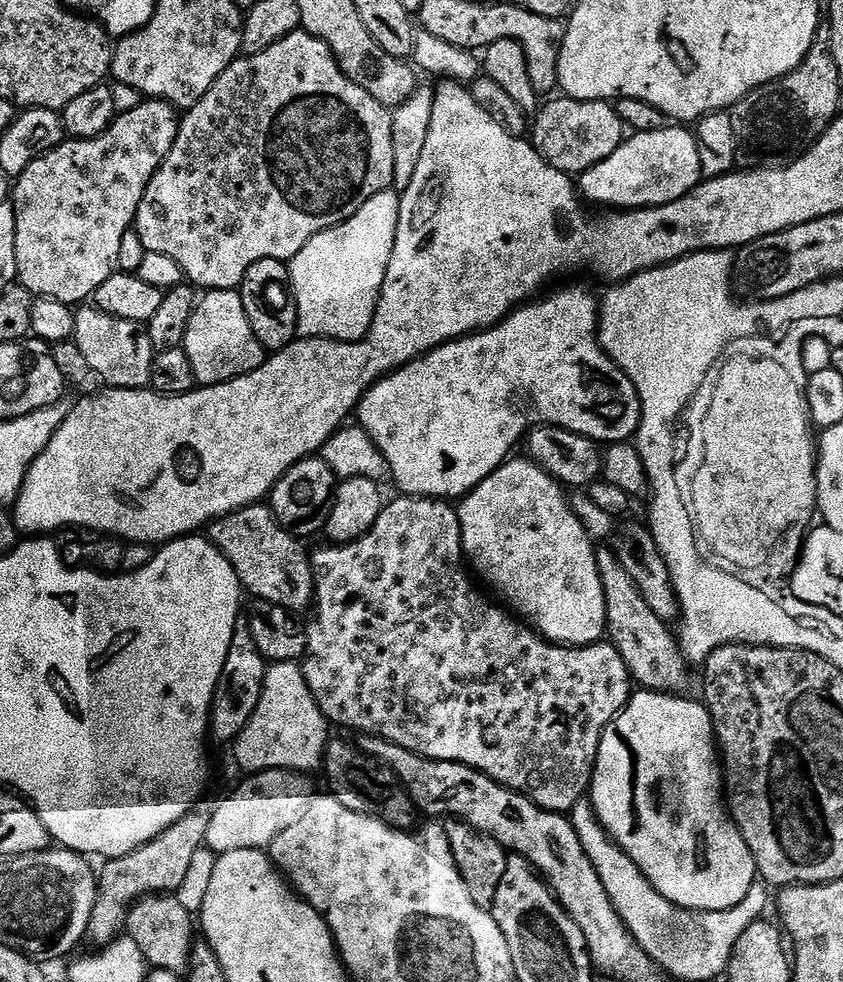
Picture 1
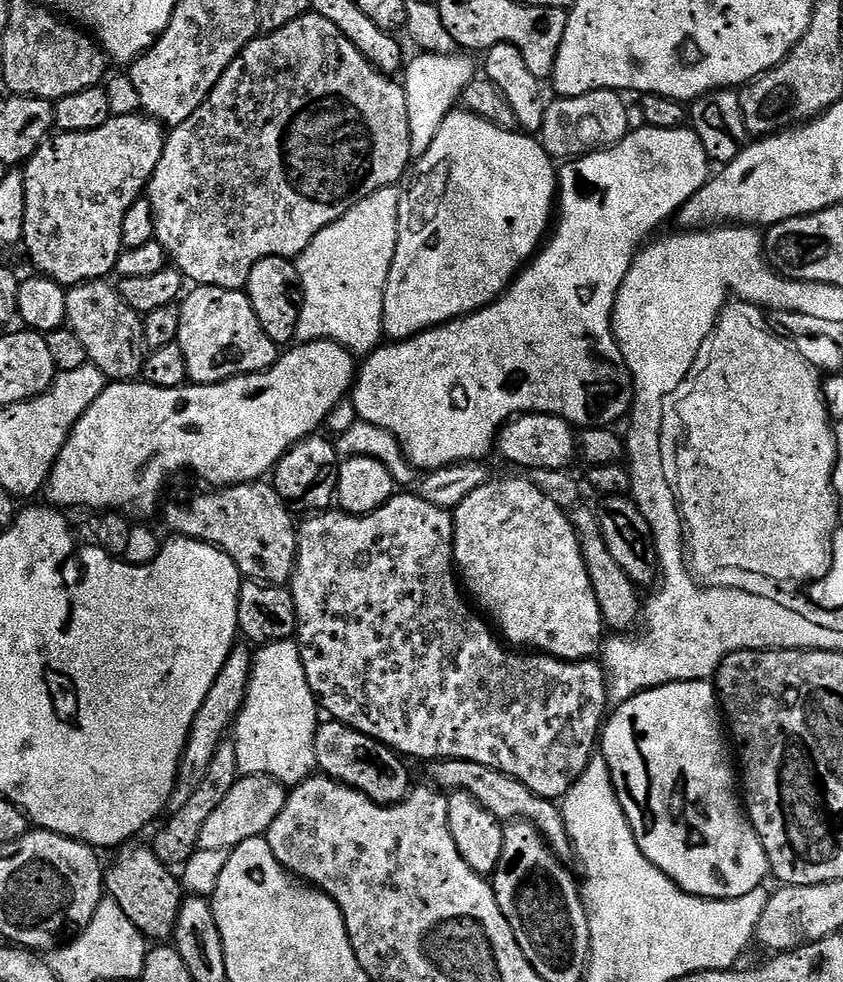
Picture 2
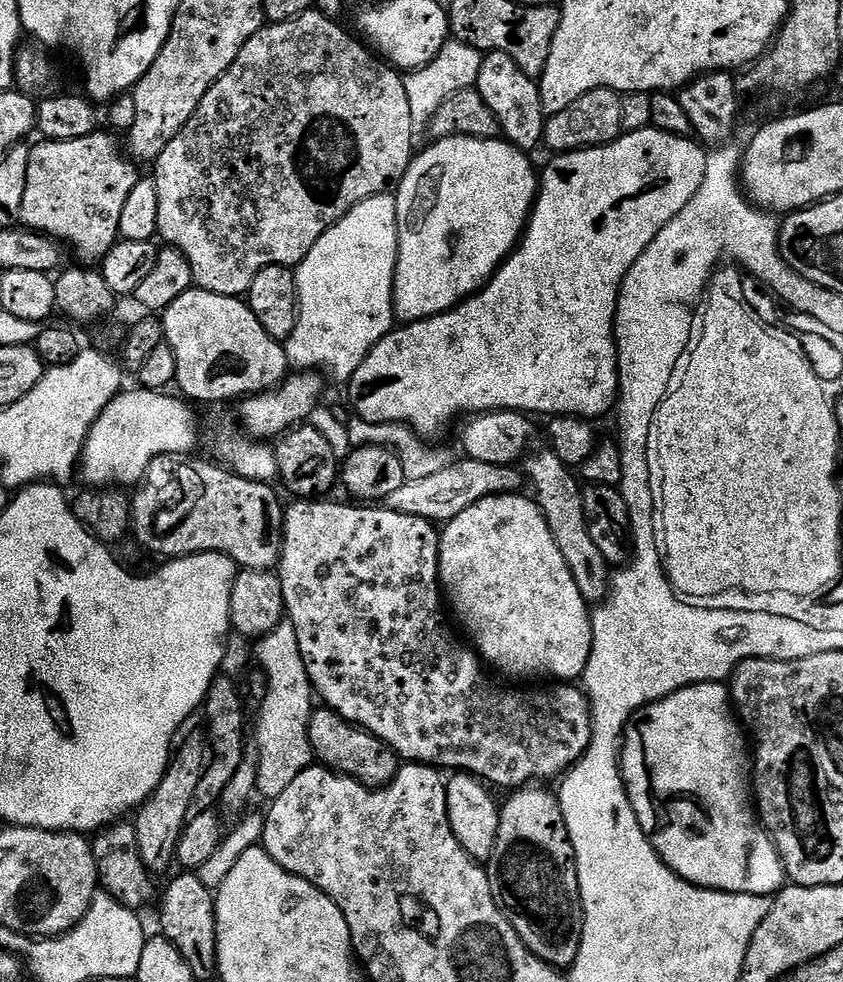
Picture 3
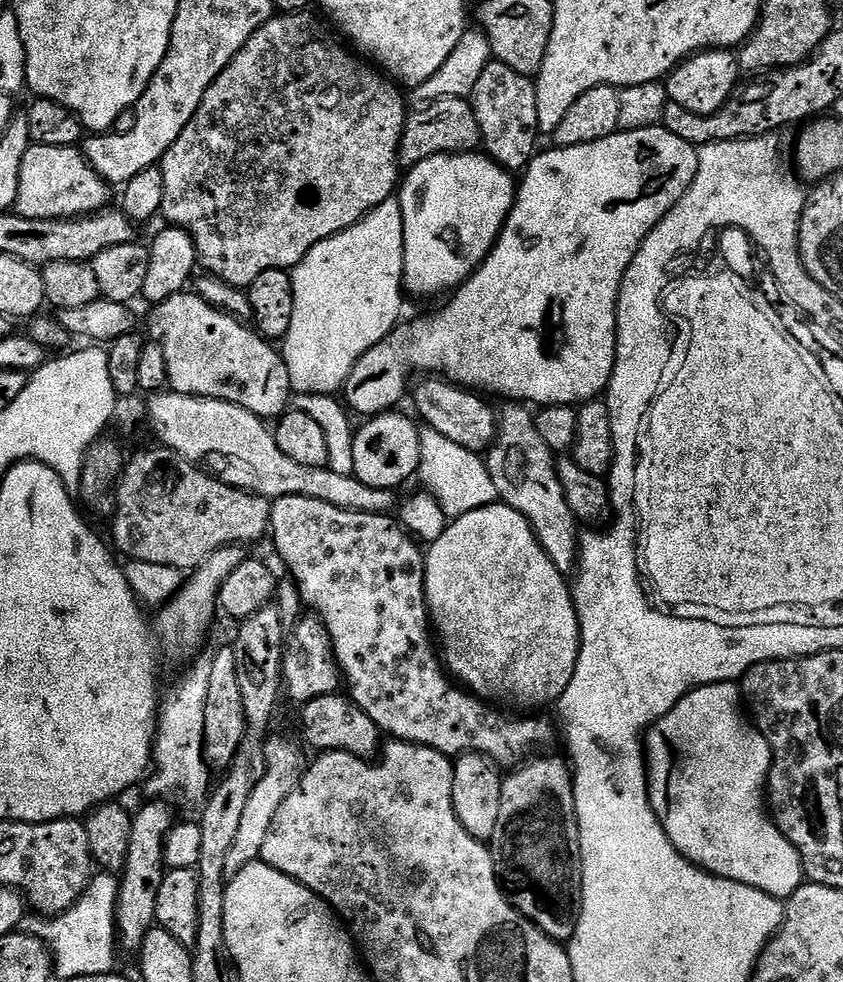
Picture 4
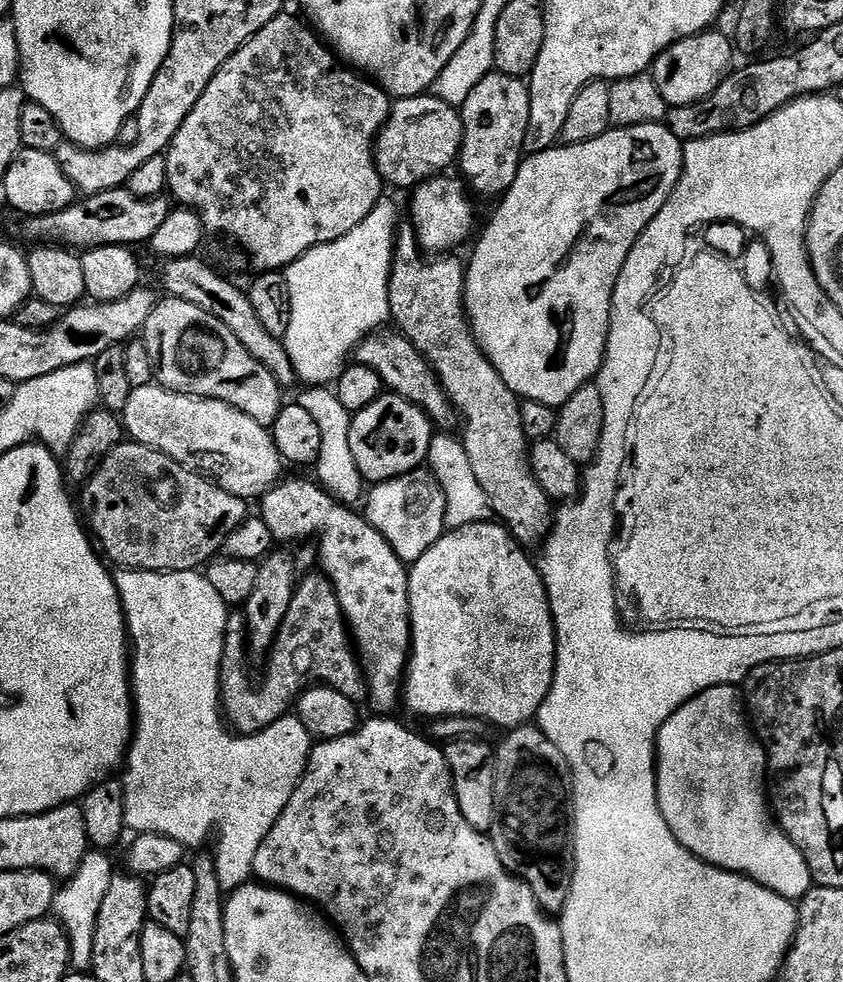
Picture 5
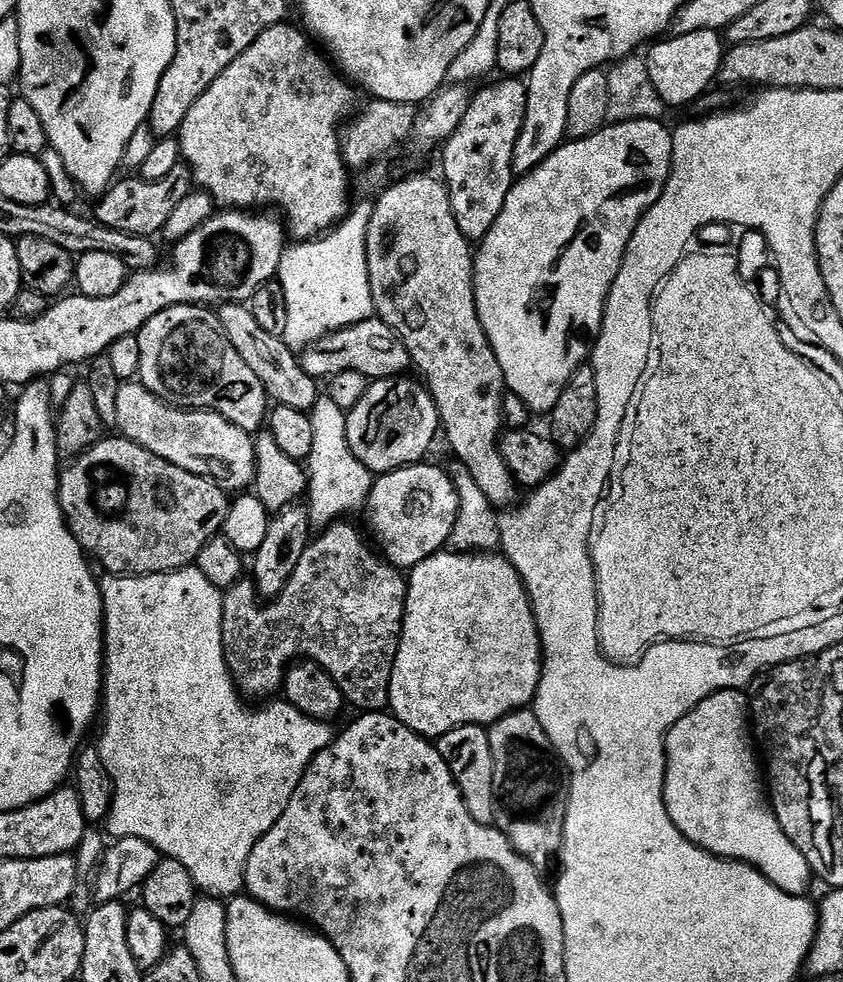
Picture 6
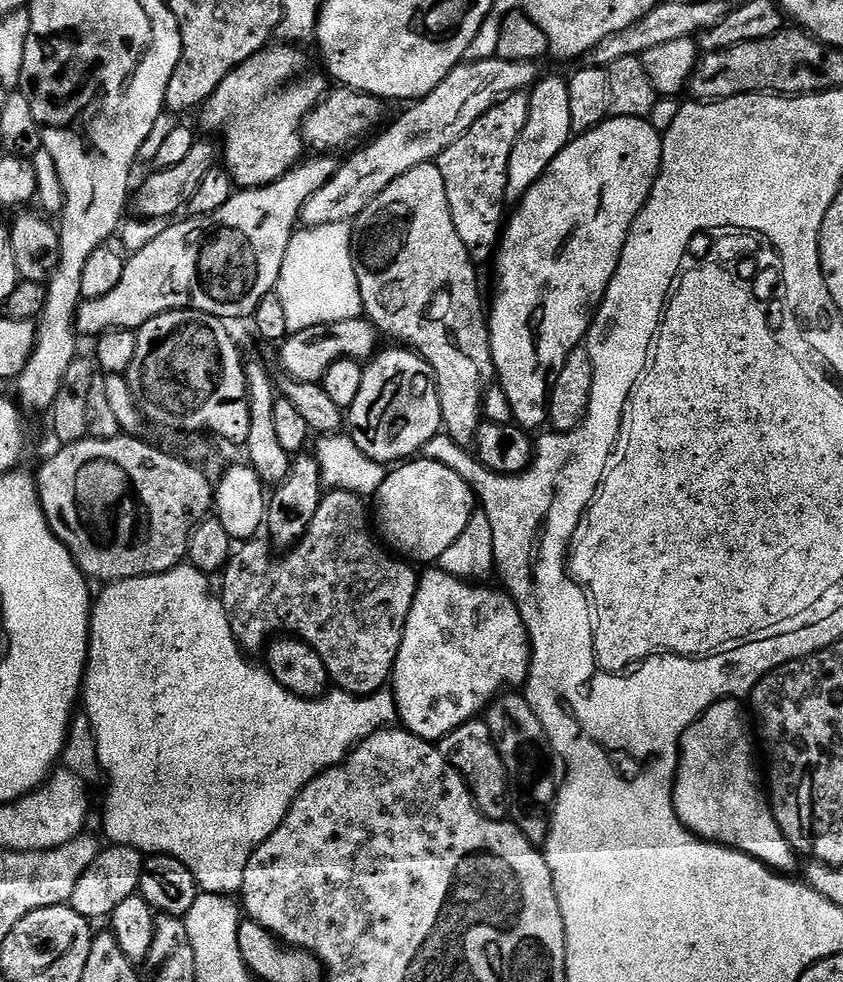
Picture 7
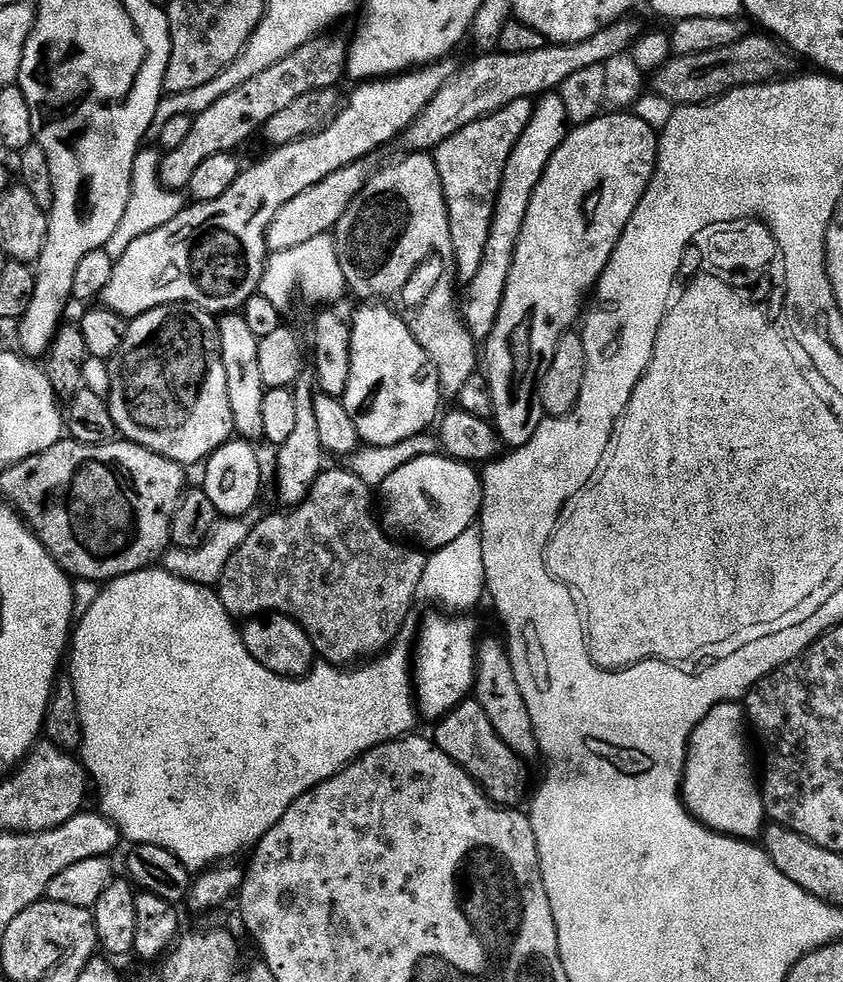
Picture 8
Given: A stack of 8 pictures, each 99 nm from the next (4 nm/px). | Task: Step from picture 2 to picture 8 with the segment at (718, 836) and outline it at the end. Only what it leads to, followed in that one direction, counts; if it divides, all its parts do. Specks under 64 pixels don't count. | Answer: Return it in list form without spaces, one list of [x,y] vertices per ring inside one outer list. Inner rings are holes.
[[[743,703],[714,706],[714,710],[698,722],[688,740],[682,800],[688,805],[688,811],[707,828],[735,836],[737,840],[752,842],[766,827],[766,813],[758,768],[748,757],[748,736],[750,740],[750,725]]]

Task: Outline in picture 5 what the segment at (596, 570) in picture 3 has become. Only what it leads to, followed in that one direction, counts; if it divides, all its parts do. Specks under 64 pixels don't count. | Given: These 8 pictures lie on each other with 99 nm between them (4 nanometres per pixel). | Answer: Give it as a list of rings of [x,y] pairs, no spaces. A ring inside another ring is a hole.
[[[401,227],[396,234],[396,253],[392,256],[392,273],[390,274],[390,320],[412,345],[426,357],[429,364],[440,379],[441,386],[446,390],[453,408],[462,417],[462,439],[466,446],[466,454],[470,457],[470,467],[478,477],[482,490],[486,490],[486,498],[490,498],[492,515],[499,523],[511,532],[522,546],[528,544],[543,545],[554,523],[554,504],[548,495],[538,486],[531,468],[528,467],[530,441],[522,430],[522,414],[519,396],[513,394],[510,386],[494,370],[494,366],[486,358],[480,348],[472,325],[464,311],[464,277],[466,268],[463,263],[456,261],[452,254],[440,254],[429,258],[422,251],[420,241],[416,239],[415,227]]]

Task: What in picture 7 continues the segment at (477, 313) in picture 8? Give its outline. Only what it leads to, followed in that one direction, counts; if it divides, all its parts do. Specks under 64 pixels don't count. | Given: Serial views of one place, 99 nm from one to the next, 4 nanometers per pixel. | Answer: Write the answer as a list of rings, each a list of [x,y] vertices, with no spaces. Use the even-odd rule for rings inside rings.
[[[544,80],[531,89],[530,92],[530,118],[526,118],[526,126],[510,154],[510,166],[506,178],[505,201],[519,202],[542,178],[542,174],[558,158],[558,154],[573,139],[574,133],[570,126],[570,94],[568,93],[568,81]],[[512,200],[512,201],[511,201]]]

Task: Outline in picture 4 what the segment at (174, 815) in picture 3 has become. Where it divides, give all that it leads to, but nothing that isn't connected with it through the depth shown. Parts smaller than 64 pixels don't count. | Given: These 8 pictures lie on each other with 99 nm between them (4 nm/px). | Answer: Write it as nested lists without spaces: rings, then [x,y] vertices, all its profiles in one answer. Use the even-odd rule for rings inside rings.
[[[148,802],[145,808],[135,809],[130,830],[130,850],[126,854],[124,871],[119,877],[120,893],[116,903],[116,935],[121,949],[139,953],[146,934],[156,924],[158,889],[166,871],[164,843],[170,834],[174,817],[167,803]]]

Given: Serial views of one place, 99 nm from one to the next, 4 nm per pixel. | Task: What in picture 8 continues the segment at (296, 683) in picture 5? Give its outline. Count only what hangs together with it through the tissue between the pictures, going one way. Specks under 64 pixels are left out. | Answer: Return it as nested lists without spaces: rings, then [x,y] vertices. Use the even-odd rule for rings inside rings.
[[[331,468],[321,472],[310,490],[310,494],[298,507],[279,510],[280,512],[274,513],[273,516],[268,516],[265,520],[255,521],[252,524],[246,542],[242,542],[242,546],[238,546],[238,550],[234,550],[234,558],[230,558],[230,562],[226,562],[226,570],[220,579],[218,591],[222,606],[226,606],[226,610],[232,615],[233,620],[247,622],[254,616],[266,616],[270,612],[289,616],[291,620],[304,627],[310,642],[316,646],[316,655],[321,661],[337,666],[356,666],[379,656],[381,652],[387,652],[395,644],[397,636],[401,635],[403,628],[400,627],[407,622],[408,615],[412,612],[412,603],[417,603],[420,595],[420,583],[422,574],[428,565],[428,556],[419,547],[397,542],[385,531],[378,519],[377,509],[374,507],[373,489],[369,488],[366,482],[362,482],[362,478],[358,478],[350,470],[344,469],[343,472],[340,468]]]

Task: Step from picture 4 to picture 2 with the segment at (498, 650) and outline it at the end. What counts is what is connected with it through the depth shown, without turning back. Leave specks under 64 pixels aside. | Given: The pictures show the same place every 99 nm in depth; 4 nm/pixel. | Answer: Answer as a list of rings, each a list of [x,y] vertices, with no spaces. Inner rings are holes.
[[[516,476],[510,477],[509,480],[494,480],[492,478],[487,483],[478,486],[468,497],[462,499],[461,504],[454,509],[454,542],[452,543],[454,563],[462,577],[462,584],[467,595],[487,613],[491,623],[498,629],[499,635],[509,645],[519,646],[524,650],[535,650],[540,654],[557,656],[560,660],[593,659],[601,651],[602,641],[605,639],[606,625],[604,616],[600,613],[600,603],[594,592],[588,567],[584,561],[584,551],[580,548],[580,539],[576,536],[576,532],[568,532],[568,540],[552,540],[552,528],[548,528],[548,524],[552,524],[552,520],[548,520],[548,516],[556,516],[556,510],[559,506],[541,495],[537,486],[528,488],[530,483],[531,481],[528,478],[519,479]]]

